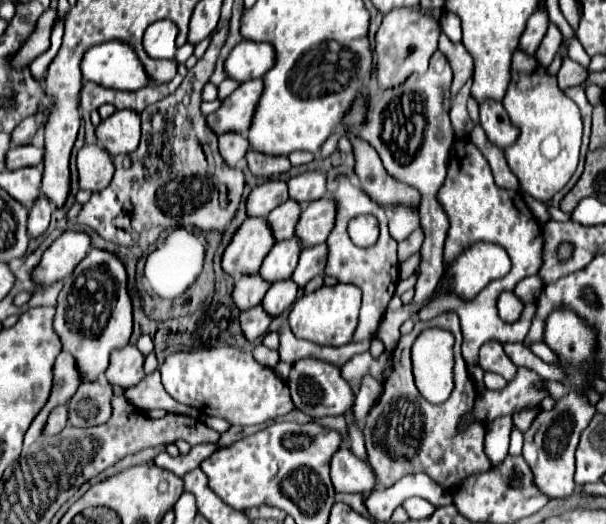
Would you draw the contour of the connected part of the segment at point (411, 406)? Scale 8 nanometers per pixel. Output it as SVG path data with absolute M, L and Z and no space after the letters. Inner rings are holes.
M440 314L430 322L416 320L416 326L408 336L402 336L392 352L392 372L384 380L384 392L378 402L370 408L364 426L368 462L378 476L378 484L388 478L402 478L406 474L424 472L442 488L456 488L466 476L490 470L490 460L484 452L486 428L480 420L472 420L460 426L464 416L474 410L478 398L476 386L468 376L466 362L460 354L462 332L456 314ZM427 328L445 328L456 336L456 378L454 390L444 404L430 404L414 386L411 346L417 336Z

